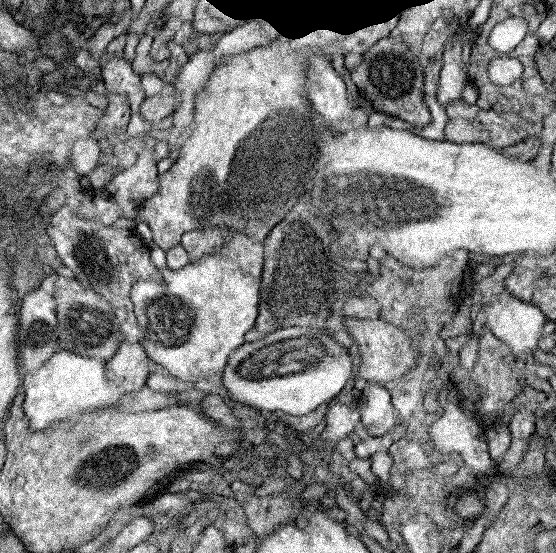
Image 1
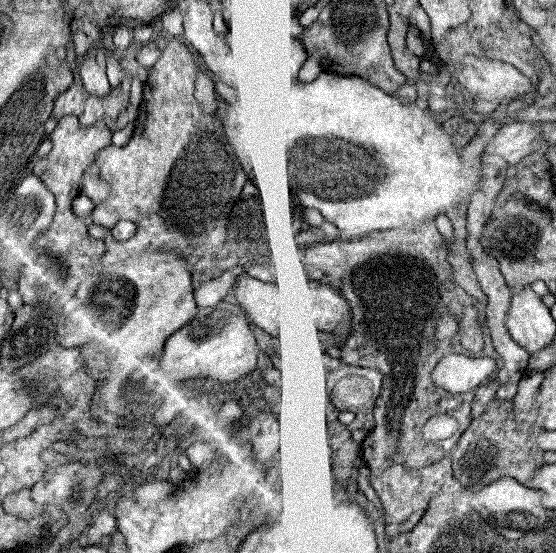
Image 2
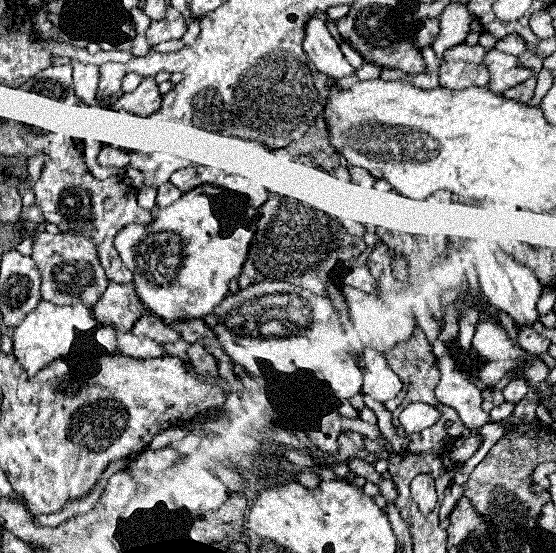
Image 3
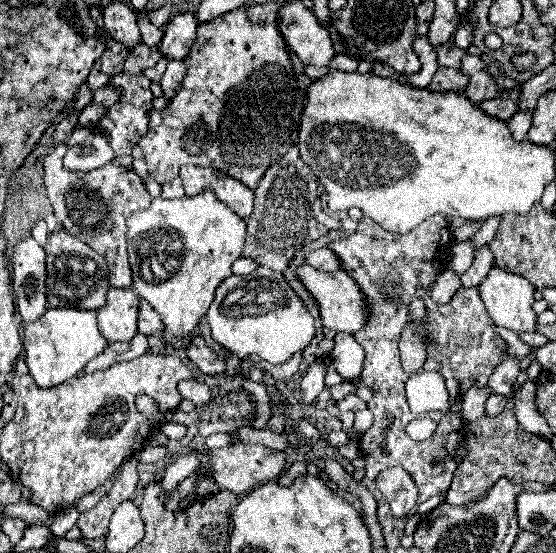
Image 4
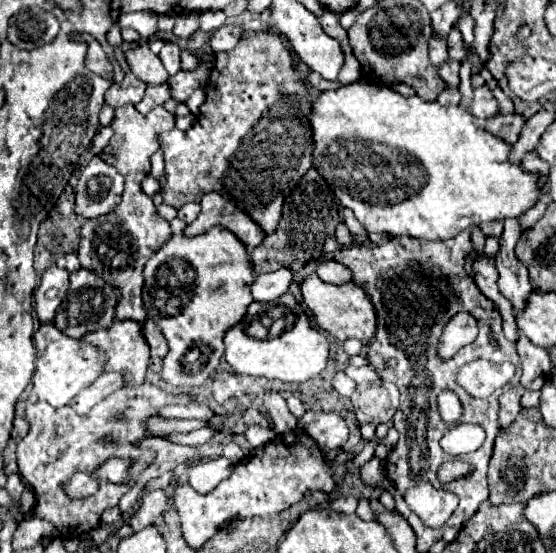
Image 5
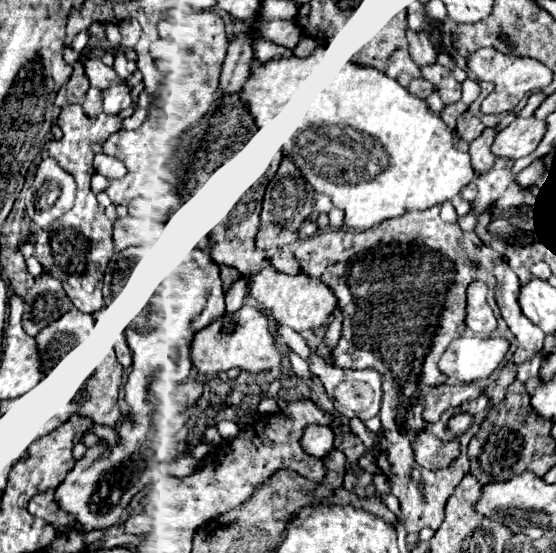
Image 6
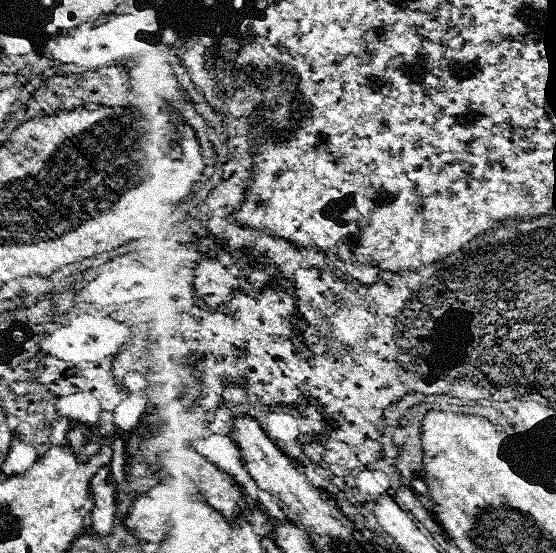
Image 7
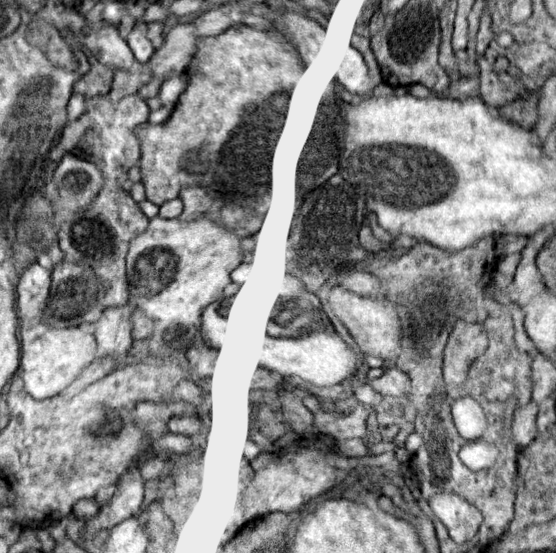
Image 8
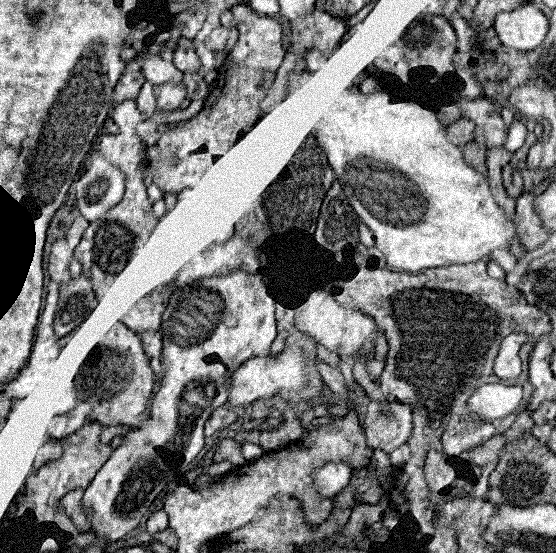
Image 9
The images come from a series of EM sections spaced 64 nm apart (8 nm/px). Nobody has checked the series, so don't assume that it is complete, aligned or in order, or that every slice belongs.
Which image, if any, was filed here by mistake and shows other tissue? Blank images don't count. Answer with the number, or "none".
7

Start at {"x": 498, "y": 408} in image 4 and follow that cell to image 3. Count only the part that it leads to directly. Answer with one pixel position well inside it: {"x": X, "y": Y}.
{"x": 501, "y": 412}

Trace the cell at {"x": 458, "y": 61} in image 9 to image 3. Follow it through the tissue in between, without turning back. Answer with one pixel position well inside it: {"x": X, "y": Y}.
{"x": 472, "y": 53}

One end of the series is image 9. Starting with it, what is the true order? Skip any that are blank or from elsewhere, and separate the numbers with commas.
9, 6, 2, 5, 8, 4, 1, 3

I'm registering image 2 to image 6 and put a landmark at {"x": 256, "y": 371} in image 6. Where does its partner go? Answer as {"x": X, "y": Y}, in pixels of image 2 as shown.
{"x": 225, "y": 372}

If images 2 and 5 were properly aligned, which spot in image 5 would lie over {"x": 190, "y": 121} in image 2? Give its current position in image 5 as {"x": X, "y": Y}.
{"x": 264, "y": 102}

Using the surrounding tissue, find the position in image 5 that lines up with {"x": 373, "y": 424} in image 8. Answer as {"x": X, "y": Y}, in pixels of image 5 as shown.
{"x": 353, "y": 421}

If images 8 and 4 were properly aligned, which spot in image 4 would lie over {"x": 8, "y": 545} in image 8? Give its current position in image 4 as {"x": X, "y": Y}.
{"x": 12, "y": 542}

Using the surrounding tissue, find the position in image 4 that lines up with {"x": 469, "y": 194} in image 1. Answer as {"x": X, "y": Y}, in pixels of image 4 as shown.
{"x": 447, "y": 153}

